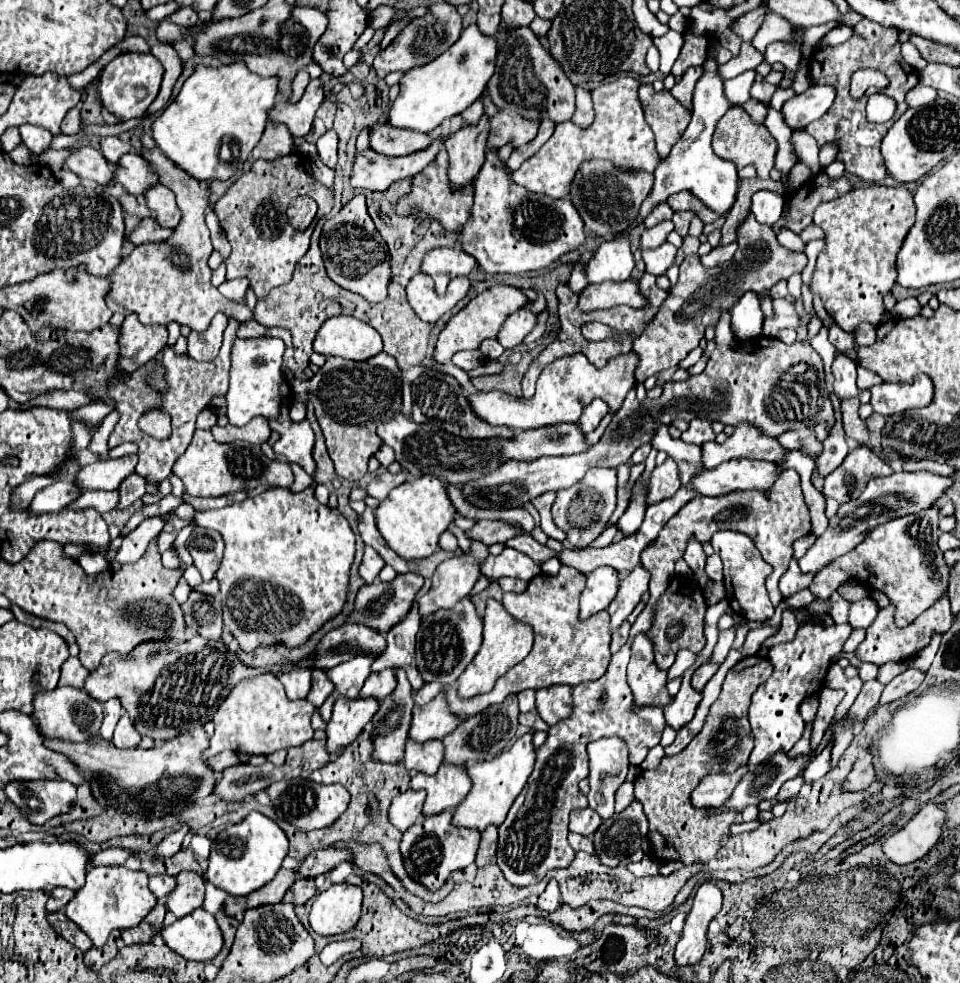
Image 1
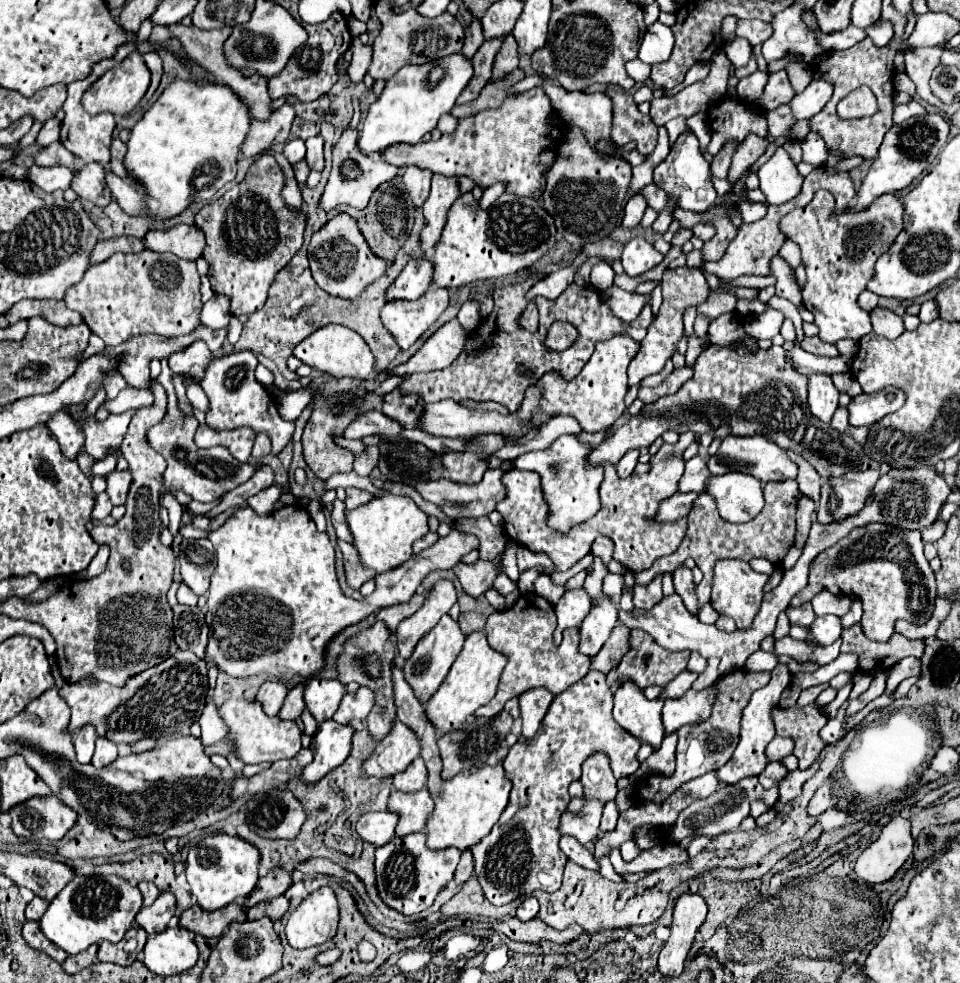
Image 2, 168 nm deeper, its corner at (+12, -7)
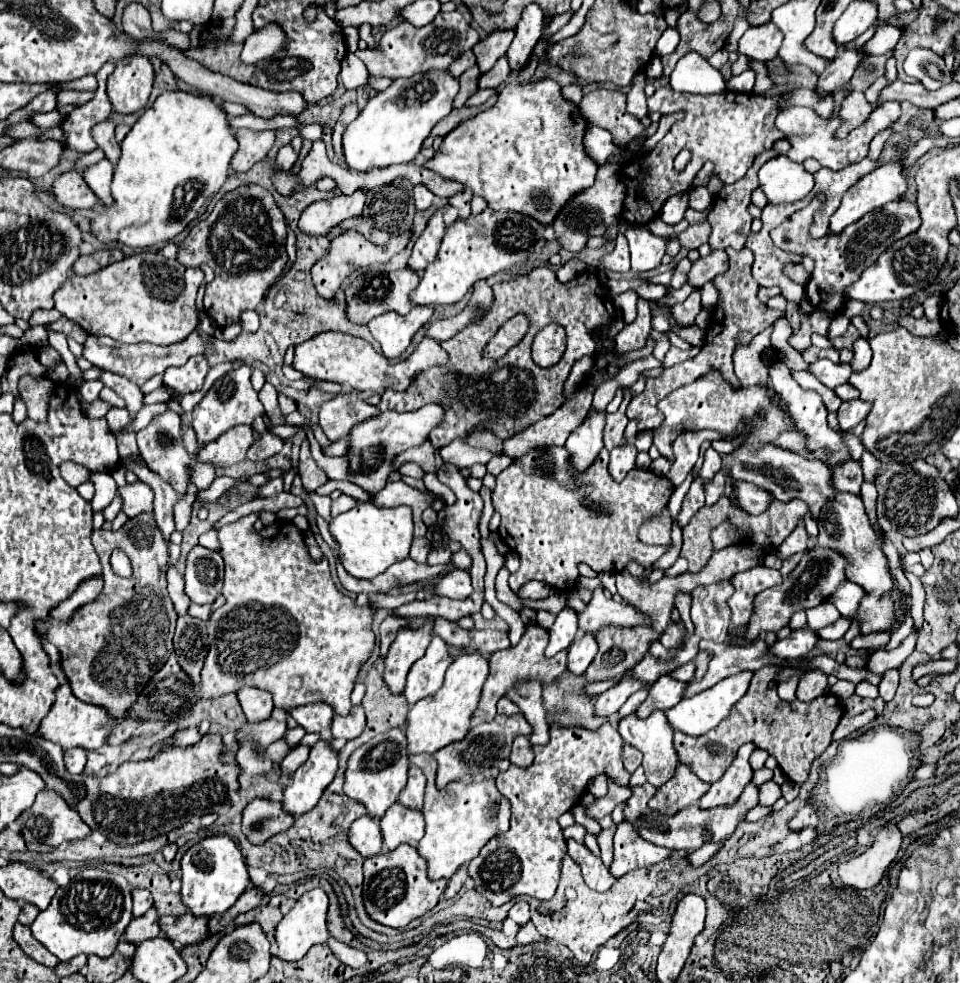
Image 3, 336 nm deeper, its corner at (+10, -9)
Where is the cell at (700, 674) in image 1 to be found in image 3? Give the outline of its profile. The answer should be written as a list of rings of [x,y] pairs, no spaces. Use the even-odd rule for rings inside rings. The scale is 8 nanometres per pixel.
[[[670,674],[658,678],[658,680],[654,682],[654,686],[650,688],[646,702],[636,710],[636,714],[638,714],[640,718],[646,718],[646,716],[650,716],[654,710],[658,710],[658,708],[660,708],[660,710],[668,710],[668,708],[676,706],[676,704],[682,700],[688,684],[690,684],[690,682],[680,682],[680,680],[672,678]]]

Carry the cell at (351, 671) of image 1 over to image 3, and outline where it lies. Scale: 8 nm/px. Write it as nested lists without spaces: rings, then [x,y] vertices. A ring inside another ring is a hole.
[[[314,702],[314,704],[296,706],[290,714],[302,728],[306,728],[306,732],[326,734],[330,730],[334,710],[326,702]]]

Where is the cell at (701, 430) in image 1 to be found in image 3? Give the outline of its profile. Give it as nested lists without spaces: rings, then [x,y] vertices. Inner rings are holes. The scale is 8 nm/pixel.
[[[542,448],[516,458],[514,464],[496,476],[496,488],[492,492],[494,508],[502,516],[498,534],[520,558],[520,570],[510,574],[512,592],[518,592],[518,588],[528,580],[542,580],[554,588],[568,590],[576,584],[578,562],[586,562],[596,572],[622,572],[628,562],[638,562],[640,566],[650,568],[666,552],[666,548],[640,542],[638,530],[644,522],[658,516],[668,506],[672,492],[674,484],[668,478],[640,468],[632,468],[624,482],[616,482],[608,474],[608,450],[602,450],[598,456],[598,480],[594,482],[588,478],[570,478],[564,448]]]

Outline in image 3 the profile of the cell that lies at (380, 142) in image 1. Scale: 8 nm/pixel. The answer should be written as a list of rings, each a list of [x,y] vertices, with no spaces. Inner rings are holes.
[[[510,82],[492,108],[448,132],[434,158],[422,166],[472,188],[474,196],[482,196],[492,210],[518,210],[550,224],[570,194],[594,184],[598,164],[588,158],[582,146],[584,128],[586,122],[578,106],[562,98],[558,82]]]

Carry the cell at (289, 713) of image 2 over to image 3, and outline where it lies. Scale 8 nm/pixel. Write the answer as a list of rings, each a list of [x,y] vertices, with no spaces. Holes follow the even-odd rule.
[[[276,708],[272,712],[272,718],[268,718],[266,722],[262,722],[258,726],[244,726],[244,728],[240,728],[236,738],[238,738],[238,742],[256,738],[258,744],[268,746],[270,742],[274,742],[274,740],[278,740],[278,738],[282,738],[286,734],[286,730],[288,730],[286,718],[288,718],[288,710]]]

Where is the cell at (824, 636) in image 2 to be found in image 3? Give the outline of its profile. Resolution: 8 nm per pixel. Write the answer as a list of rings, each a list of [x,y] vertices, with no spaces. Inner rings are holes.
[[[800,628],[800,630],[794,630],[788,638],[778,640],[770,648],[770,652],[774,652],[776,656],[782,656],[786,660],[796,660],[796,658],[802,658],[808,652],[812,652],[816,648],[818,640],[820,640],[820,636],[814,630]]]

